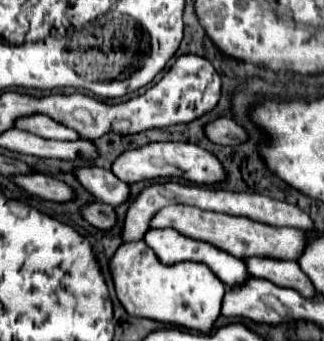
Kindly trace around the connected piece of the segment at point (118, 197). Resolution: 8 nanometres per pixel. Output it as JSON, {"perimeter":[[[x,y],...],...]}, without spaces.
{"perimeter":[[[79,166],[73,170],[79,184],[89,190],[97,200],[119,206],[129,196],[129,186],[121,182],[111,170],[97,168],[97,166]]]}

